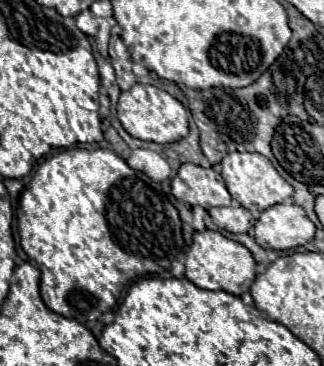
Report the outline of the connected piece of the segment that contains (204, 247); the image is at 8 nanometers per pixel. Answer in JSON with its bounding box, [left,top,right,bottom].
[186,231,256,297]

